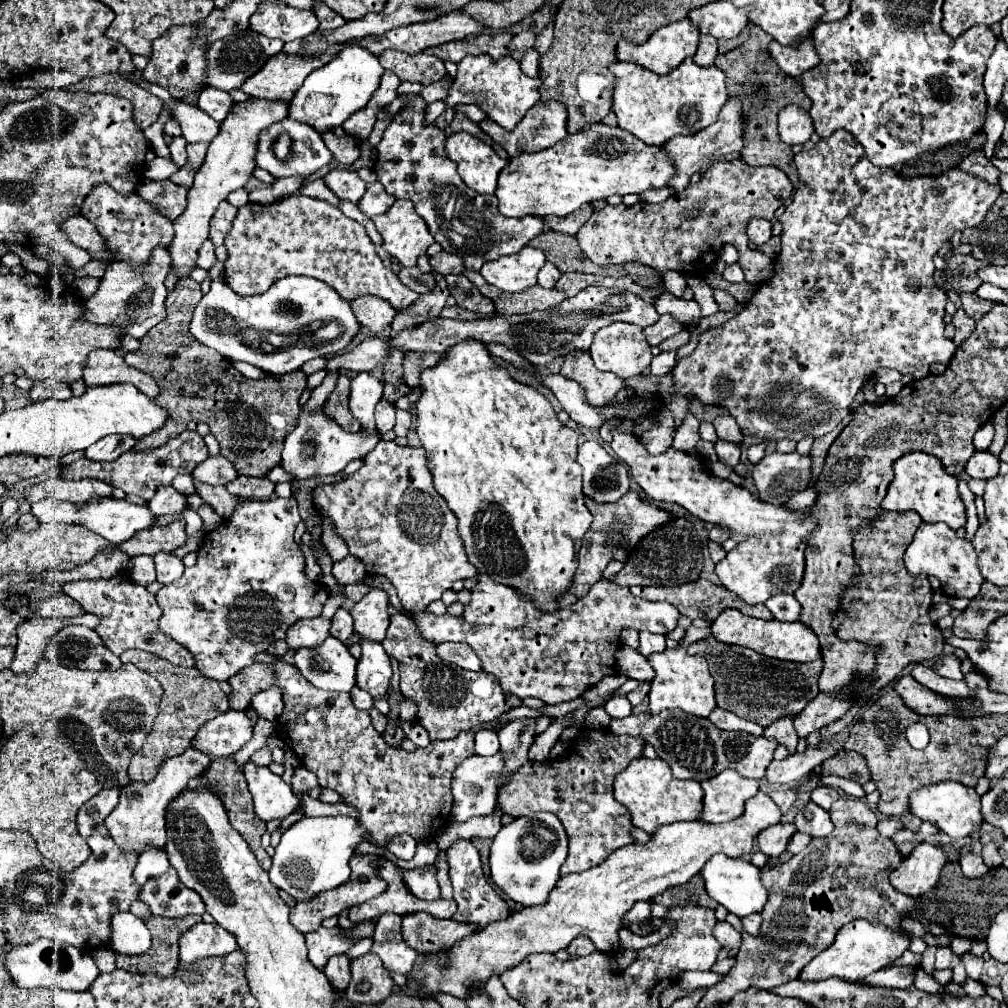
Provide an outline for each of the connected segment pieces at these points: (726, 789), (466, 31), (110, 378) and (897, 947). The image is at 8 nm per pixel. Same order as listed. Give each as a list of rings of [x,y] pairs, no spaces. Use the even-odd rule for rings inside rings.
[[[724,770],[718,776],[704,780],[702,790],[706,792],[706,796],[704,796],[704,806],[702,806],[700,820],[706,822],[706,824],[722,824],[722,822],[730,822],[730,820],[738,818],[744,812],[744,802],[748,798],[756,796],[756,792],[758,792],[758,780],[744,778],[734,770]]]
[[[454,10],[446,16],[440,16],[436,20],[430,20],[430,22],[416,22],[416,24],[410,24],[410,26],[402,26],[402,28],[394,28],[382,36],[368,36],[368,38],[362,38],[362,40],[356,40],[352,44],[358,44],[358,46],[364,46],[368,48],[372,54],[380,54],[384,48],[396,48],[400,52],[406,52],[406,54],[418,54],[422,50],[426,50],[428,46],[440,46],[444,42],[452,42],[452,40],[462,40],[466,36],[472,36],[472,34],[480,34],[484,30],[484,24],[478,24],[474,18],[462,14],[460,10]]]
[[[94,350],[84,366],[86,386],[102,386],[108,382],[132,382],[148,398],[158,396],[158,384],[146,372],[140,372],[124,362],[114,350]]]
[[[854,920],[838,932],[830,948],[826,948],[808,966],[804,966],[798,980],[826,980],[834,976],[840,980],[856,982],[856,980],[866,978],[872,972],[878,972],[890,966],[896,958],[902,956],[908,944],[910,944],[910,938],[902,936],[900,932],[890,932],[886,926],[874,926],[868,920]]]

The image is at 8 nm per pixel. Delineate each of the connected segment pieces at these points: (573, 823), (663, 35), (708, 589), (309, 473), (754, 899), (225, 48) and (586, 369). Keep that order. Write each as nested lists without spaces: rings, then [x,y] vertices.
[[[594,730],[588,740],[588,750],[580,748],[578,754],[570,754],[552,762],[530,762],[524,768],[512,772],[510,780],[500,788],[498,804],[504,814],[514,818],[532,812],[552,812],[566,828],[570,854],[562,866],[562,876],[568,872],[584,872],[606,860],[616,848],[634,842],[630,836],[630,814],[612,796],[612,782],[622,768],[634,758],[642,756],[642,738],[614,736],[608,730]]]
[[[684,18],[684,20],[678,20],[678,22],[668,24],[668,26],[658,28],[644,44],[634,44],[634,42],[628,42],[622,38],[618,42],[616,54],[618,54],[618,60],[630,60],[630,62],[636,62],[636,64],[640,64],[640,66],[644,66],[656,74],[668,74],[684,58],[694,56],[694,52],[698,48],[698,38],[700,38],[698,28],[688,18]]]
[[[704,578],[696,580],[696,582],[688,582],[688,584],[680,584],[680,586],[674,586],[674,588],[662,588],[662,586],[630,586],[630,592],[634,596],[640,596],[644,600],[650,600],[650,602],[670,602],[678,608],[680,614],[686,614],[690,620],[694,618],[702,618],[702,620],[710,620],[714,622],[716,616],[720,616],[722,610],[726,608],[736,608],[740,612],[744,612],[746,616],[756,616],[756,618],[764,618],[764,620],[770,620],[772,614],[770,610],[764,606],[764,604],[756,604],[756,606],[750,606],[750,604],[744,604],[742,600],[736,600],[736,596],[732,596],[732,592],[728,592],[724,586],[718,586],[718,584],[712,584]]]
[[[324,408],[320,412],[300,412],[298,414],[298,426],[286,436],[284,450],[282,450],[282,468],[292,476],[292,482],[296,480],[308,480],[314,476],[328,476],[338,474],[344,470],[344,466],[350,460],[366,456],[380,436],[364,436],[364,432],[350,433],[340,430],[340,424],[332,420]]]
[[[712,856],[700,872],[706,884],[706,892],[710,898],[714,898],[718,904],[722,904],[728,912],[736,914],[738,918],[748,916],[752,912],[762,912],[766,904],[766,888],[760,882],[760,870],[742,858],[728,858],[728,856]]]
[[[244,30],[234,36],[226,36],[222,40],[216,40],[208,50],[206,50],[206,74],[204,80],[208,86],[218,88],[218,90],[234,90],[238,88],[248,76],[258,72],[266,60],[282,50],[282,40],[276,38],[266,38],[260,36],[258,32]]]
[[[574,350],[566,356],[560,374],[576,380],[584,390],[590,404],[610,404],[620,390],[626,388],[624,380],[612,372],[602,372],[592,364],[592,356],[586,350]]]

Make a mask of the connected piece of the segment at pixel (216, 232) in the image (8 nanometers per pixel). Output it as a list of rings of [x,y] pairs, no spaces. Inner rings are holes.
[[[226,200],[218,206],[216,214],[212,216],[212,222],[210,222],[210,240],[220,246],[224,242],[224,238],[228,236],[230,228],[232,228],[232,220],[236,218],[236,212],[238,208],[234,208],[232,204],[228,204]]]

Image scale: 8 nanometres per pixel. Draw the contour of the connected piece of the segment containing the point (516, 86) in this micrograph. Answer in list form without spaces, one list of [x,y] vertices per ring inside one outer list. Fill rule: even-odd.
[[[466,56],[458,62],[458,74],[450,88],[450,96],[446,98],[446,106],[452,108],[456,104],[476,104],[480,106],[490,120],[500,124],[506,130],[514,130],[514,126],[524,118],[524,114],[540,100],[540,78],[530,78],[520,70],[520,62],[504,56],[504,64],[494,62],[492,56]]]

